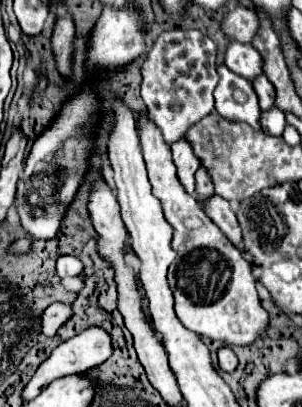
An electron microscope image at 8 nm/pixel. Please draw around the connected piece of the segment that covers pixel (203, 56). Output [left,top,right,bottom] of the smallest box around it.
[141,31,219,145]

